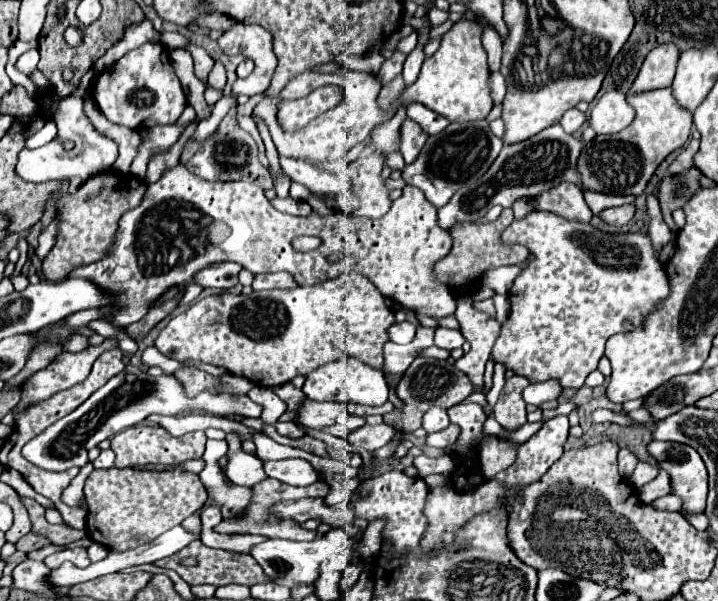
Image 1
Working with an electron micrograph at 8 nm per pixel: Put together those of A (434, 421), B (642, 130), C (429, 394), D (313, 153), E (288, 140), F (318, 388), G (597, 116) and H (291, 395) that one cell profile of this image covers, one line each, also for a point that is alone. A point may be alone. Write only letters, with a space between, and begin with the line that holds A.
A
B
C
D E
F
G
H

